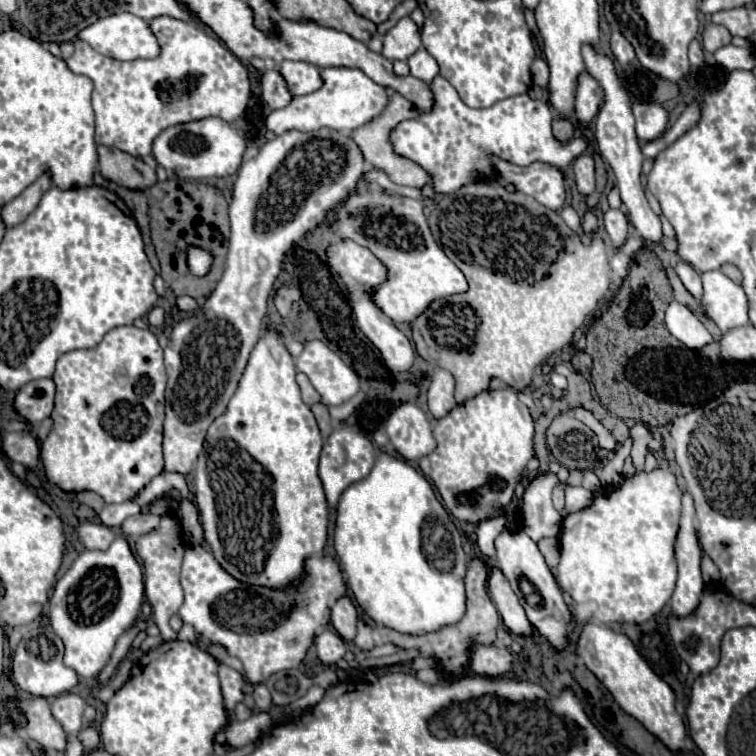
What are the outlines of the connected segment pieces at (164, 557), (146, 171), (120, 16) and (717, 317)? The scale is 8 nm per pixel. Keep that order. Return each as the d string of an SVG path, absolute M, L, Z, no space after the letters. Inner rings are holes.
M161 517L159 529L153 533L141 535L135 541L137 555L143 561L143 575L145 575L145 595L149 599L152 607L152 619L160 630L161 637L164 641L176 639L177 633L171 629L169 620L173 613L179 611L183 605L183 591L179 585L179 569L183 561L183 551L185 551L185 541L181 535L181 527L175 517Z
M97 145L97 153L99 153L99 173L105 179L115 181L117 185L129 189L145 189L157 181L155 167L141 157L131 157L115 147L105 145Z
M115 13L111 17L99 19L87 29L79 33L79 39L89 43L95 51L109 55L119 61L133 61L133 59L155 59L161 51L155 35L151 33L151 27L141 17L135 17L133 13Z
M707 271L703 273L703 289L701 305L721 331L751 323L747 315L749 301L741 285L733 283L721 271Z

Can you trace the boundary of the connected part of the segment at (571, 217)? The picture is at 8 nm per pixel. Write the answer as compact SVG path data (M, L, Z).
M565 207L562 211L562 217L565 223L574 231L581 225L581 218L572 207Z

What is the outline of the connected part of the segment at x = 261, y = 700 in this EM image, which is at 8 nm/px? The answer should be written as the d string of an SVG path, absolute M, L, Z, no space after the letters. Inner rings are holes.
M261 683L255 687L253 691L253 699L255 699L255 705L259 711L271 711L273 709L273 701L271 701L271 693L269 689Z

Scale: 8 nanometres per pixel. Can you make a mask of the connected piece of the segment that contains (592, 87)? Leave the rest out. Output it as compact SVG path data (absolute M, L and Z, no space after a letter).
M583 71L577 79L577 89L575 89L575 115L579 123L589 125L591 119L597 115L599 105L601 105L601 89L597 81Z

